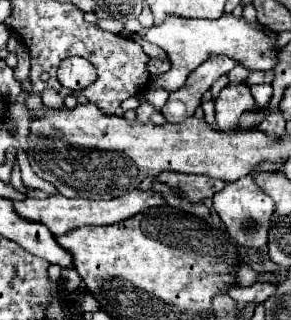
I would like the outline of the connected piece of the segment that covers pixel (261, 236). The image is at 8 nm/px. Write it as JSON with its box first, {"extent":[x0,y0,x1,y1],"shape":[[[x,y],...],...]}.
{"extent":[213,175,273,247],"shape":[[[245,175],[241,177],[239,181],[233,181],[233,183],[227,183],[223,191],[215,193],[213,195],[213,207],[219,215],[219,219],[225,223],[225,229],[227,233],[243,247],[263,247],[267,245],[267,231],[269,231],[269,219],[273,215],[273,199],[267,197],[259,187],[257,183],[253,181],[251,175]]]}

